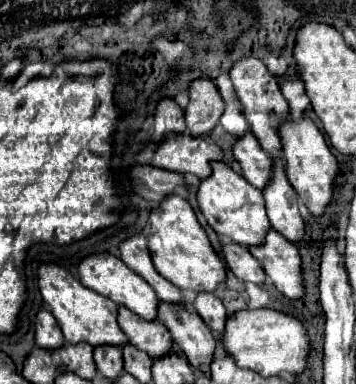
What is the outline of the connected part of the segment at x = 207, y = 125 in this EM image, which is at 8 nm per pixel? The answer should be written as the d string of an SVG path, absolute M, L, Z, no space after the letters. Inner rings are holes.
M210 79L190 83L190 103L186 107L186 125L190 135L208 135L224 113L224 99Z

